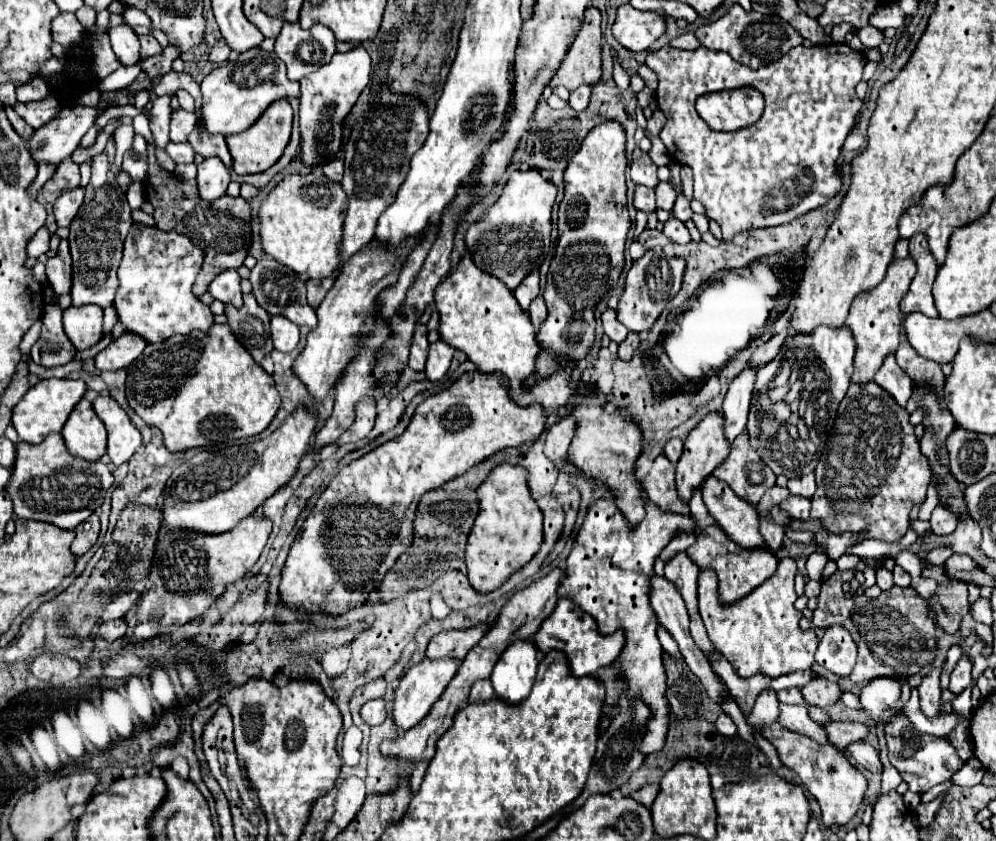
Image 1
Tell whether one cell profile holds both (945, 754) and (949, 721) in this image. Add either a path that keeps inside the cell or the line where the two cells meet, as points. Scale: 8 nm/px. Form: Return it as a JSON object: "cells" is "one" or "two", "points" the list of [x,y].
{"cells":"two","points":[[904,709],[906,717],[909,717],[909,720],[913,723],[913,726],[916,726],[918,731],[928,734],[937,740],[948,740]]}

